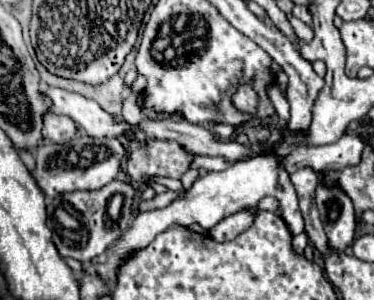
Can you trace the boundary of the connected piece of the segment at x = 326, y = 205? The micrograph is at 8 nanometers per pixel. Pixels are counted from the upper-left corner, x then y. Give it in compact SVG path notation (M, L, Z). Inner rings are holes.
M320 184L316 190L316 204L328 236L328 248L332 252L344 252L346 246L352 244L356 230L354 206L350 198L346 198L338 186L326 188Z

